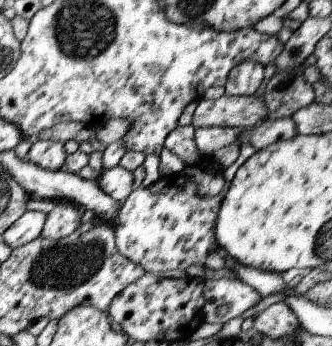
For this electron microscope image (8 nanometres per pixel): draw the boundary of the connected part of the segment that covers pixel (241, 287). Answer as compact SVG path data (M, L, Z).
M236 278L205 279L203 297L203 321L210 324L225 324L262 299L252 287Z

